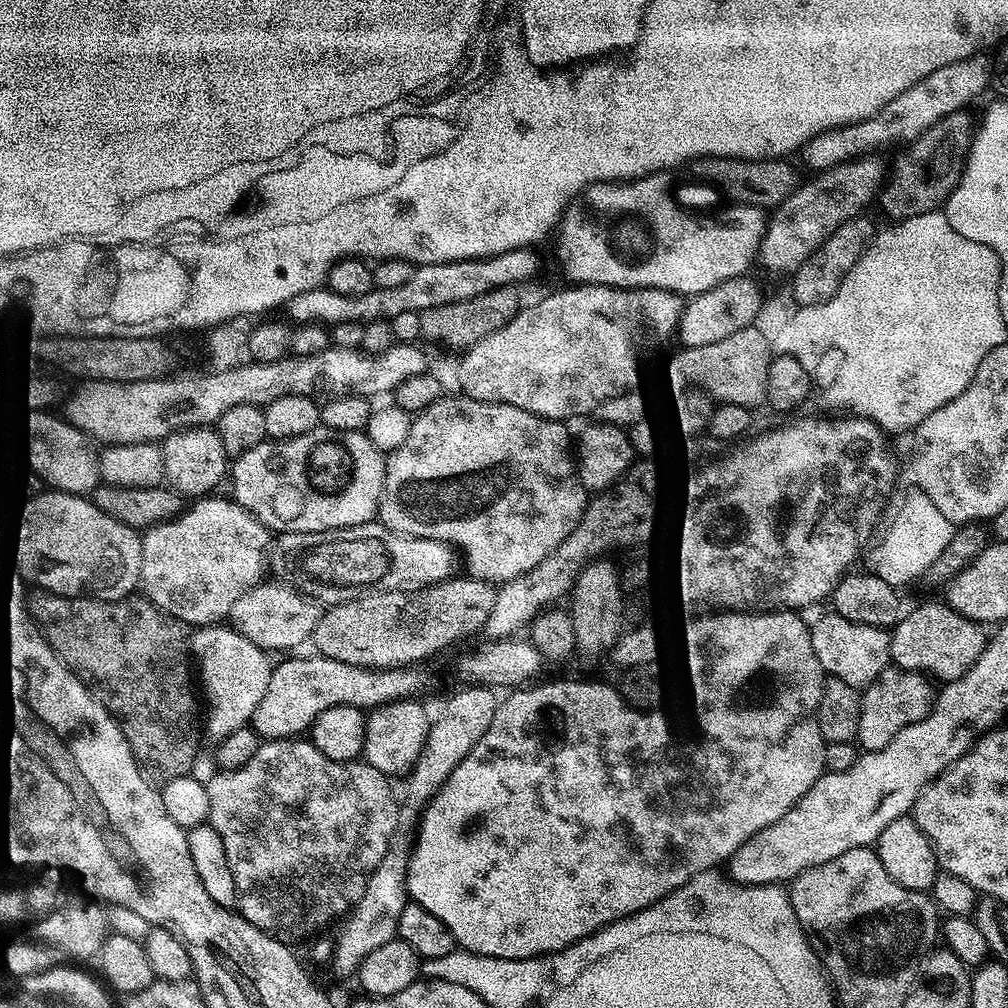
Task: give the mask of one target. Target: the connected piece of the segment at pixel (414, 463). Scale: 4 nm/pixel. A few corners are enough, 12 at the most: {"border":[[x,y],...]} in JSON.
{"border":[[441,395],[379,523],[499,586],[590,496],[567,423]]}

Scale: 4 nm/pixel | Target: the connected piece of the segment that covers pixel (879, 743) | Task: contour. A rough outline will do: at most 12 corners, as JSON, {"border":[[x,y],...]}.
{"border":[[895,666],[863,689],[856,735],[882,750],[925,720],[934,688]]}

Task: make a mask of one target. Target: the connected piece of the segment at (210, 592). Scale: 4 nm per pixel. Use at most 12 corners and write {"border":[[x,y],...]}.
{"border":[[212,494],[159,525],[160,576],[189,626],[265,579],[269,529]]}

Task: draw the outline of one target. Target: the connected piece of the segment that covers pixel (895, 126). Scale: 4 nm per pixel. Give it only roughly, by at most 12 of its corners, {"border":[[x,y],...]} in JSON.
{"border":[[979,59],[950,62],[878,114],[819,132],[812,170],[911,142],[990,84]]}

